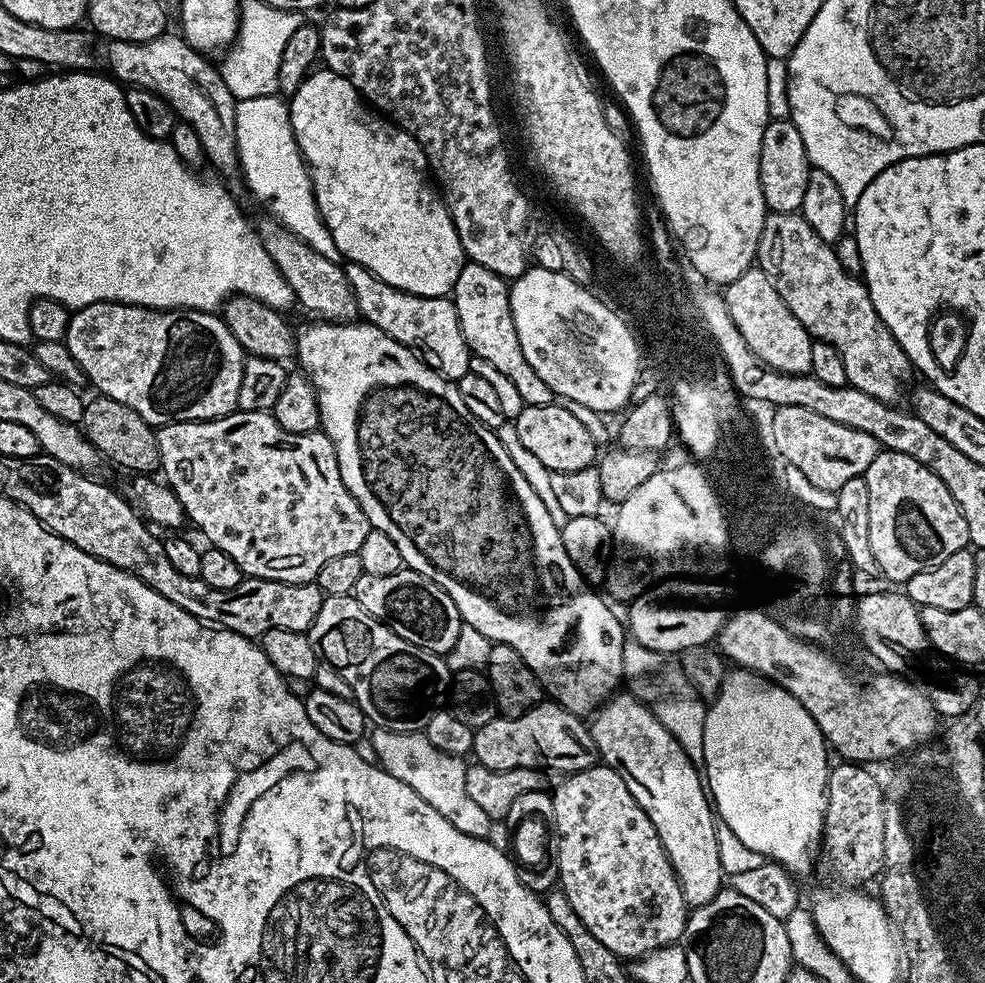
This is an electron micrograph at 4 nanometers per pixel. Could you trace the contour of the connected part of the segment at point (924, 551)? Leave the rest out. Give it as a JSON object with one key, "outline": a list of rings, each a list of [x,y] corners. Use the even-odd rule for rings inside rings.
{"outline":[[[877,451],[863,477],[866,490],[870,490],[870,550],[874,550],[879,575],[893,580],[893,585],[907,585],[914,574],[939,566],[950,554],[969,547],[966,518],[958,502],[948,487],[913,456]]]}

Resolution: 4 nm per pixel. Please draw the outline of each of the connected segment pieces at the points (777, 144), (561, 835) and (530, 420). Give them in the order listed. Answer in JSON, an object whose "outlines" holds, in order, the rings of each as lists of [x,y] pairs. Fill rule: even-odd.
{"outlines":[[[[769,119],[768,123],[763,125],[760,133],[758,170],[760,171],[760,199],[763,207],[769,213],[799,213],[802,206],[802,197],[806,195],[806,182],[808,181],[810,165],[808,163],[808,155],[806,154],[806,146],[802,142],[802,134],[798,134],[798,126],[794,126],[791,119]]],[[[593,766],[581,772],[565,775],[564,781],[555,788],[551,797],[554,806],[554,832],[558,837],[556,840],[556,860],[560,863],[558,884],[566,894],[566,898],[570,898],[570,906],[574,906],[578,918],[582,918],[586,930],[590,930],[590,934],[594,934],[594,938],[598,938],[598,942],[602,942],[602,946],[606,946],[606,950],[614,950],[614,954],[621,958],[639,958],[659,948],[675,945],[684,935],[684,927],[688,921],[690,909],[684,900],[674,866],[658,838],[658,830],[654,830],[654,822],[650,822],[650,818],[646,818],[646,810],[642,810],[642,806],[638,806],[638,802],[634,802],[634,794],[630,794],[630,790],[626,790],[626,782],[622,782],[622,778],[613,768]]],[[[563,403],[529,404],[515,416],[514,424],[517,442],[549,473],[591,468],[597,459],[597,441],[592,439],[586,426],[582,426],[582,422],[578,422],[578,418],[564,408]]]]}

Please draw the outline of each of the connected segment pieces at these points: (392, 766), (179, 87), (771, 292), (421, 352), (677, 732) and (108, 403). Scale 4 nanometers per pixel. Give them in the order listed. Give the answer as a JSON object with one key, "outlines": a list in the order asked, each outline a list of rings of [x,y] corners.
{"outlines":[[[[373,727],[370,739],[377,755],[377,764],[398,778],[398,782],[406,782],[406,786],[410,786],[410,790],[414,790],[414,794],[418,794],[427,804],[434,806],[434,810],[438,810],[438,814],[442,814],[454,830],[481,838],[486,836],[492,820],[470,799],[470,793],[466,790],[468,764],[461,757],[451,756],[438,750],[438,746],[432,746],[423,731],[395,732]]],[[[166,30],[158,38],[150,38],[150,42],[109,40],[103,45],[102,60],[108,63],[107,71],[117,81],[129,80],[129,85],[145,88],[163,98],[176,111],[177,117],[194,130],[201,153],[221,172],[219,175],[226,181],[228,191],[243,193],[246,185],[236,145],[238,101],[230,94],[219,67],[215,63],[212,65],[198,49],[191,48],[196,46],[185,40],[175,36],[172,30]]],[[[758,266],[744,269],[742,274],[734,278],[722,292],[726,306],[730,310],[730,318],[734,318],[734,326],[738,326],[738,334],[746,338],[746,346],[754,350],[760,363],[773,368],[776,372],[798,374],[811,373],[810,350],[814,343],[808,331],[790,314],[790,306],[782,302],[782,294],[774,290],[774,282],[766,278],[766,274]]],[[[348,262],[343,267],[352,287],[359,315],[367,323],[378,326],[390,338],[394,338],[394,342],[415,352],[427,368],[433,368],[445,380],[455,382],[466,375],[470,353],[462,338],[456,305],[448,296],[410,294],[382,282],[382,278],[378,278],[361,264]]],[[[627,639],[623,646],[622,654],[623,681],[625,685],[628,684],[629,688],[627,689],[629,693],[638,697],[652,709],[659,721],[670,730],[670,734],[674,735],[675,740],[686,750],[686,754],[690,757],[693,764],[698,766],[704,761],[704,728],[707,707],[699,695],[697,695],[695,689],[690,685],[679,665],[676,665],[673,661],[670,663],[666,660],[669,659],[665,653],[648,650],[636,640]]],[[[99,394],[93,395],[93,397],[93,400],[89,399],[84,405],[84,423],[82,425],[84,437],[92,443],[93,449],[95,449],[99,455],[101,452],[110,463],[117,464],[120,468],[125,468],[128,474],[155,473],[160,467],[156,428],[146,423],[142,418],[142,414],[130,410],[130,406],[122,406],[122,402],[114,402],[114,398]]]]}

